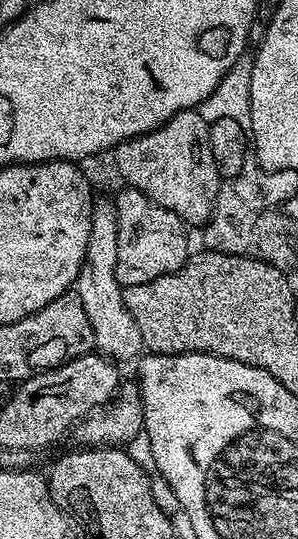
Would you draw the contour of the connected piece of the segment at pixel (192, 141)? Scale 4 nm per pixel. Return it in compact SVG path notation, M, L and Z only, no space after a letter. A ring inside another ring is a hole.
M183 109L173 119L169 119L161 127L157 127L151 133L143 133L139 137L130 137L128 141L115 146L115 169L124 177L126 184L132 189L141 191L153 203L173 211L183 220L188 227L203 227L210 219L211 212L217 199L220 175L217 171L217 163L213 163L213 151L209 147L208 124L202 115L195 109Z

